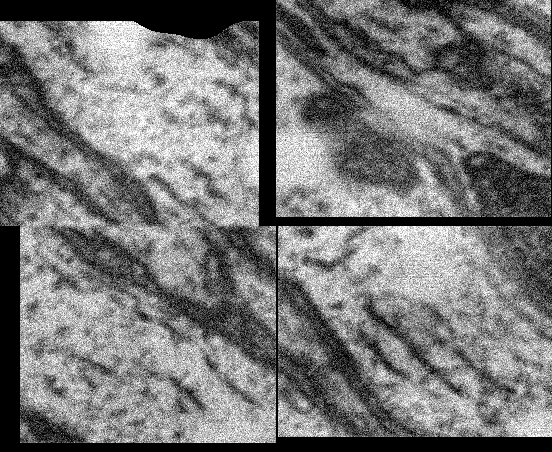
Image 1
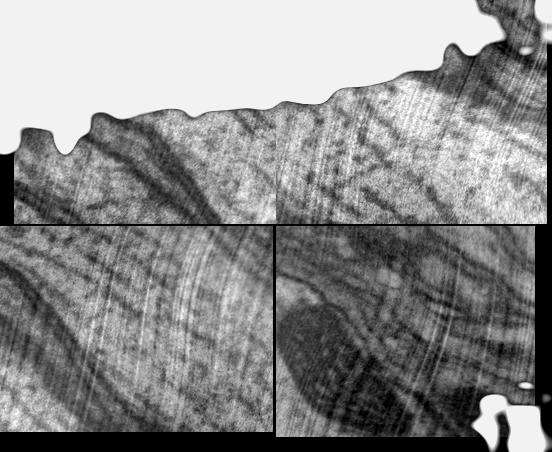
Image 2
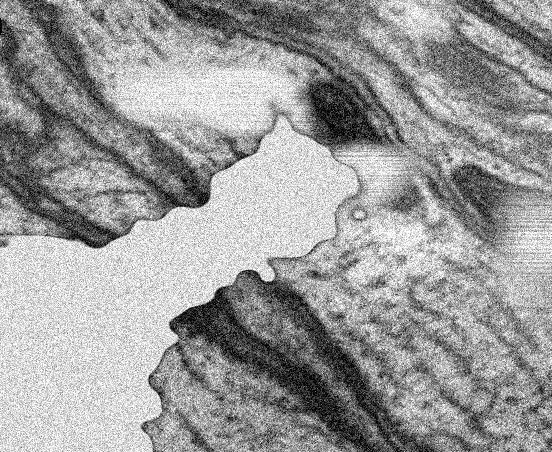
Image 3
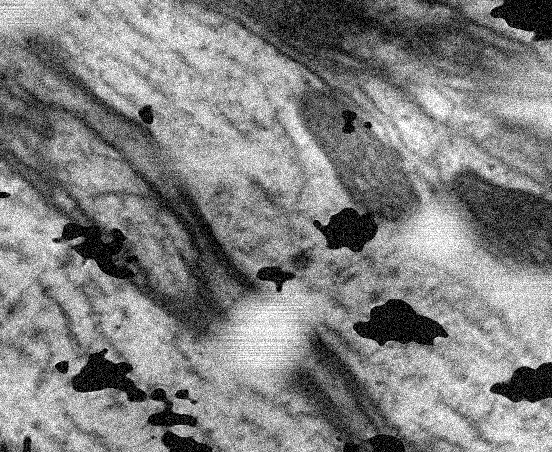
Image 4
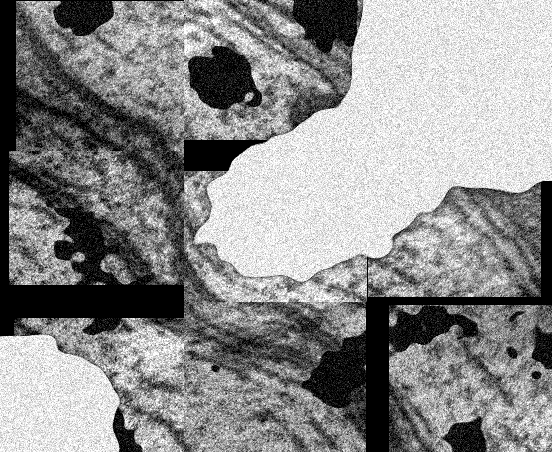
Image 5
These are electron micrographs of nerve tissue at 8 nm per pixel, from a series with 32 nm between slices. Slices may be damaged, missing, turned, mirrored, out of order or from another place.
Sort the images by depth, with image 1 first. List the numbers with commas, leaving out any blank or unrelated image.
1, 3, 4, 2, 5

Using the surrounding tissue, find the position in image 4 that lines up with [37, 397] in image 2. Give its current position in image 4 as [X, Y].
[317, 426]

